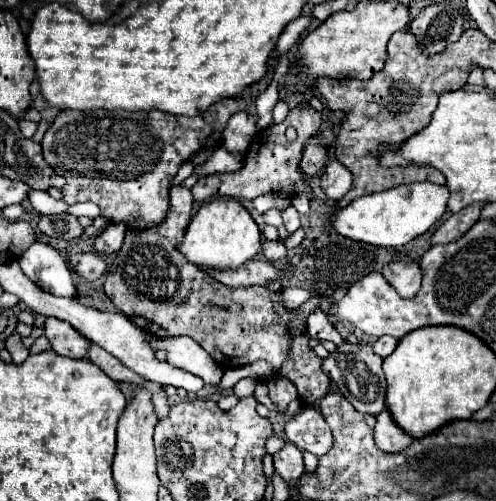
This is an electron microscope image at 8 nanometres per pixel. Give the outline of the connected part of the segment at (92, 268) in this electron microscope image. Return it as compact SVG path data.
M79 253L79 255L73 255L69 265L85 281L99 279L105 273L105 267L107 267L105 257L99 255L99 253Z

